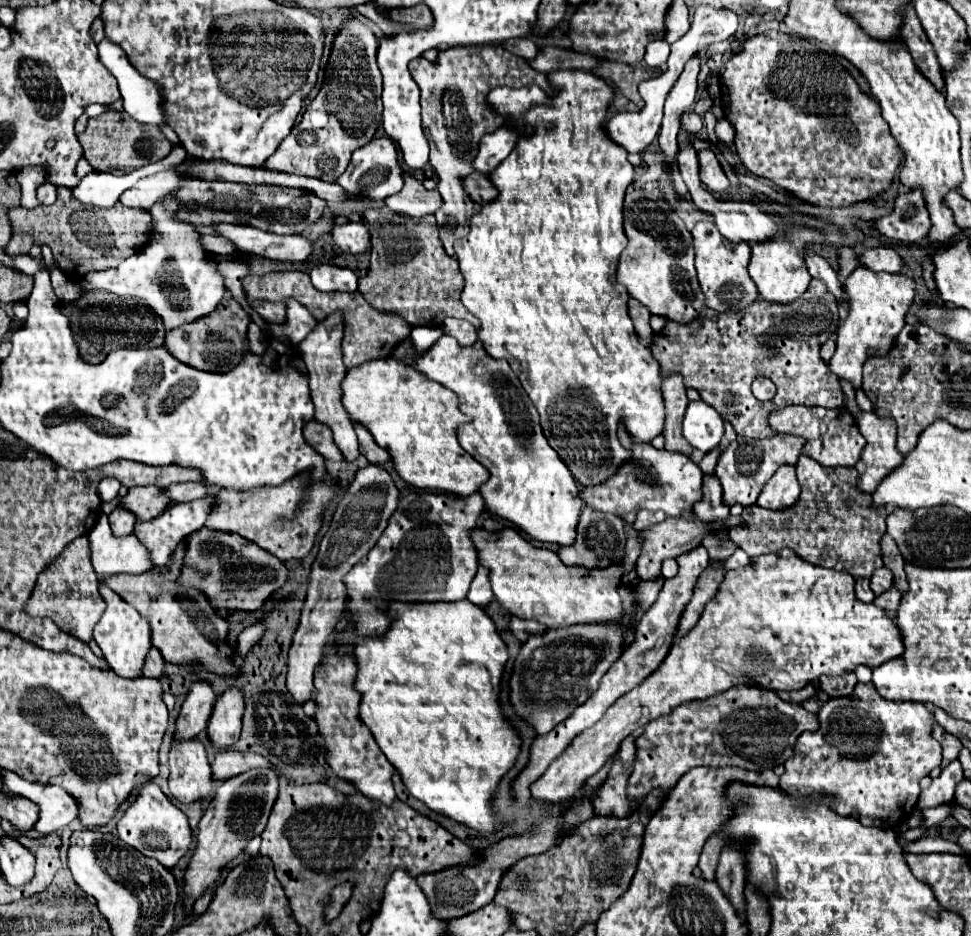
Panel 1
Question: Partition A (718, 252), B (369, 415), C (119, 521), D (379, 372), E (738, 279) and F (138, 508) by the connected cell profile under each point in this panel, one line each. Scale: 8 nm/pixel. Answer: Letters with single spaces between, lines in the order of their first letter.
A E
B D
C
F

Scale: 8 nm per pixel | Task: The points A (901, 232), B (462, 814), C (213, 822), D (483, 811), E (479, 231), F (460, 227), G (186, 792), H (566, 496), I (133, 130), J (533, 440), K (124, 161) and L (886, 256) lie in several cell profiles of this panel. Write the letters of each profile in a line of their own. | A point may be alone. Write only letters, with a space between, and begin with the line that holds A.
A
B D
C
E
F
G
H J
I K
L

